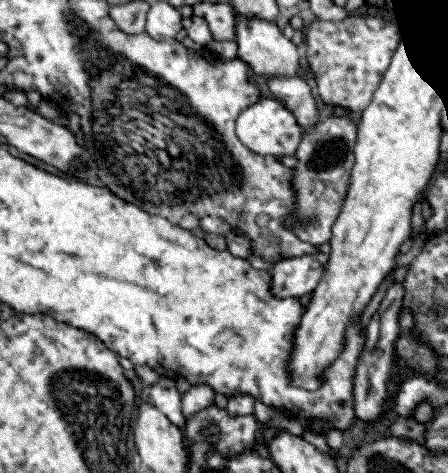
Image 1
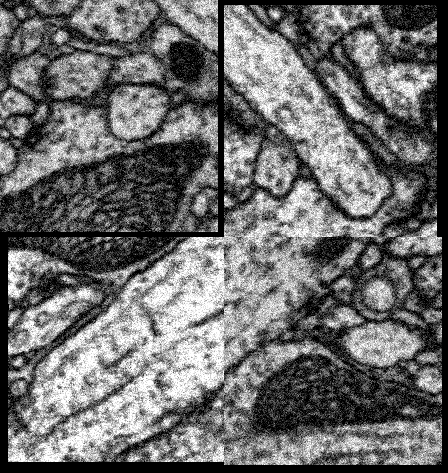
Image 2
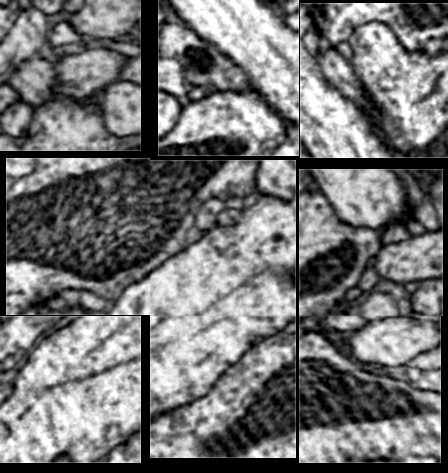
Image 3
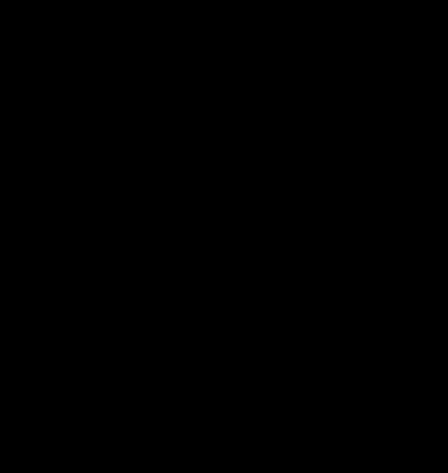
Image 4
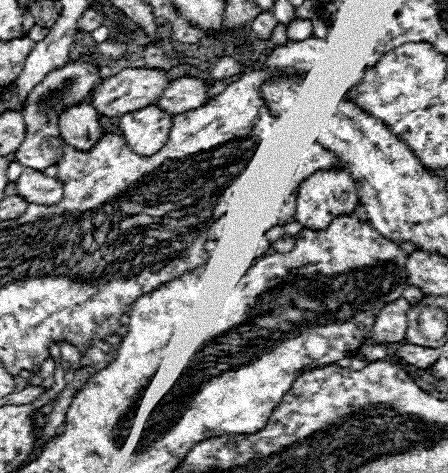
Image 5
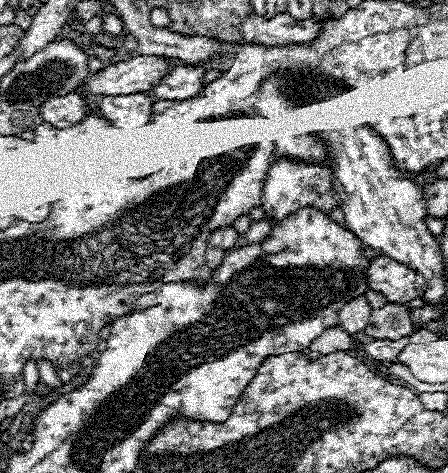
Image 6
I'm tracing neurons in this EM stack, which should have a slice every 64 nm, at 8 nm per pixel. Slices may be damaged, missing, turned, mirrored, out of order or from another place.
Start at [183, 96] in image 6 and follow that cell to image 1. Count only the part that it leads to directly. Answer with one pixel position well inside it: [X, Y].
[293, 91]

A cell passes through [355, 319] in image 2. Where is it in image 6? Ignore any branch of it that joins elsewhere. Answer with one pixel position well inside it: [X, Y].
[384, 350]

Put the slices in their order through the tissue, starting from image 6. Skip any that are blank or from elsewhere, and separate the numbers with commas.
6, 5, 3, 2, 1

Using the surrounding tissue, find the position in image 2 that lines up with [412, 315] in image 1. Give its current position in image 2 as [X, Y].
[363, 72]

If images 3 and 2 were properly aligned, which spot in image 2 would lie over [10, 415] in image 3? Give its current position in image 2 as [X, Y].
[27, 415]

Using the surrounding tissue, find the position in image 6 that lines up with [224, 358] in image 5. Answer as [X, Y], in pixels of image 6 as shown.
[194, 351]

